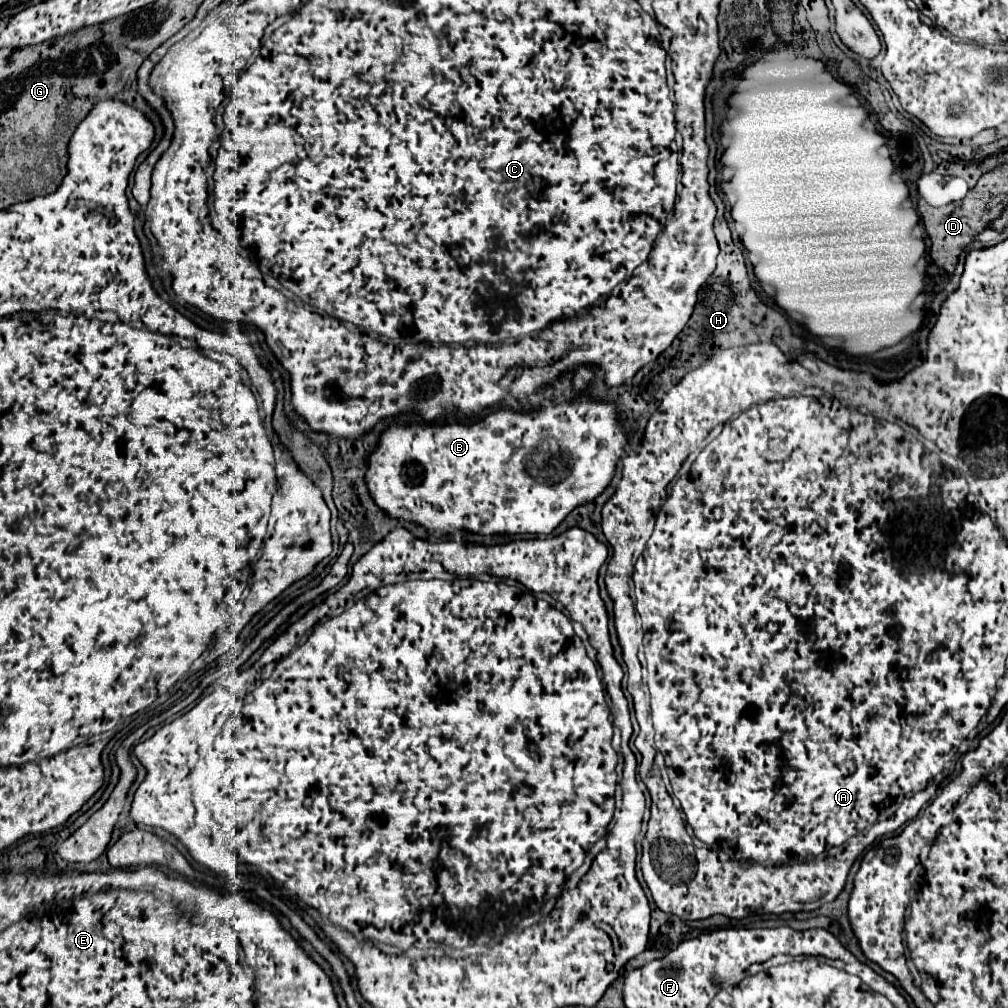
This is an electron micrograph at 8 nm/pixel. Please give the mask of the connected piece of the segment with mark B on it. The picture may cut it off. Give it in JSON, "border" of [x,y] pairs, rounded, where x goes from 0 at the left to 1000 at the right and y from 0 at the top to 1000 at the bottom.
{"border":[[[570,395],[566,399],[557,399],[557,401],[549,401],[543,399],[541,407],[535,411],[527,411],[527,413],[519,413],[513,409],[505,409],[505,407],[495,407],[489,409],[481,415],[477,415],[475,419],[469,419],[467,423],[430,423],[430,421],[408,421],[408,423],[396,423],[396,421],[388,421],[376,437],[376,442],[372,444],[372,448],[364,454],[366,458],[366,466],[364,466],[364,482],[366,488],[370,492],[370,496],[388,512],[388,514],[402,514],[402,516],[410,516],[426,526],[434,526],[434,528],[451,528],[451,526],[467,526],[467,528],[475,528],[475,530],[547,530],[557,516],[574,500],[580,500],[588,494],[592,494],[600,482],[606,478],[608,474],[608,466],[610,466],[610,458],[612,454],[618,450],[620,444],[620,435],[616,431],[616,423],[612,419],[612,407],[606,399],[584,399],[580,395]]]}

